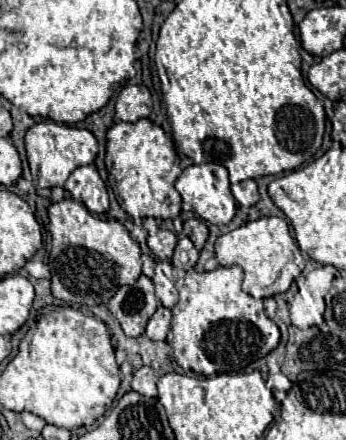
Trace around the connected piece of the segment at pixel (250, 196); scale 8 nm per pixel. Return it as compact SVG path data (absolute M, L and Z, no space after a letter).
M253 179L237 183L237 185L231 185L231 191L233 191L239 207L243 207L243 209L247 209L247 207L251 207L251 205L255 205L259 201L257 183Z

